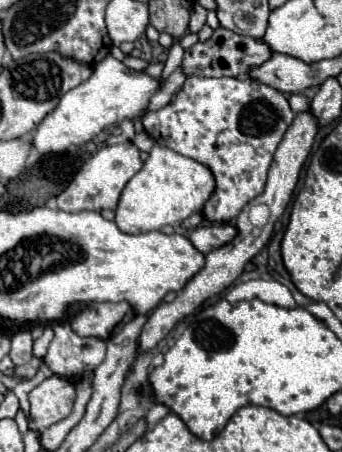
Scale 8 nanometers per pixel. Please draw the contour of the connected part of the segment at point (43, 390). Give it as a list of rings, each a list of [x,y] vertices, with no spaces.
[[[51,376],[31,390],[31,420],[29,428],[47,428],[71,414],[75,400],[75,386],[63,376]]]

